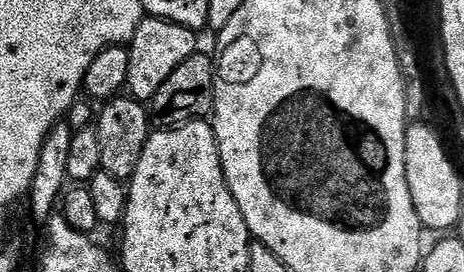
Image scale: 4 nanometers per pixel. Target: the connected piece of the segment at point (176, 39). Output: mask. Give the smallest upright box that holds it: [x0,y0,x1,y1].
[125,17,198,101]

